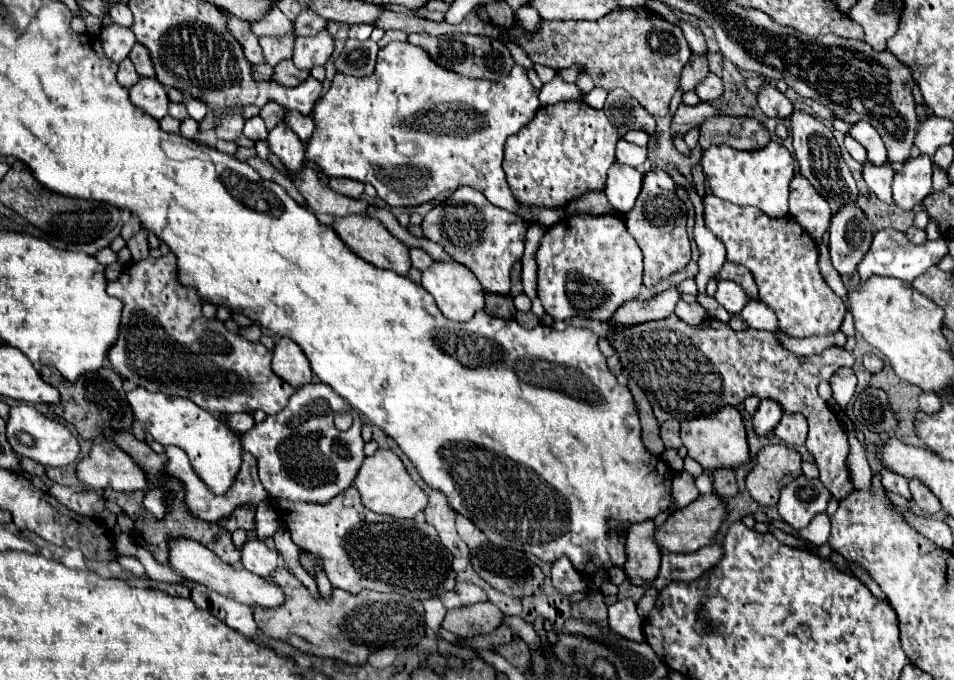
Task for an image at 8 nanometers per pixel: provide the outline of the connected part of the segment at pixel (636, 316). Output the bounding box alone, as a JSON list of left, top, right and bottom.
[610,285,680,325]

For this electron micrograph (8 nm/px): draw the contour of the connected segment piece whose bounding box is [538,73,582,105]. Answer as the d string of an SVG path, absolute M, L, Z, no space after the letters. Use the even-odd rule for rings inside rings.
M556 73L556 77L550 83L544 83L544 87L538 93L540 103L542 105L556 105L560 101L574 101L574 99L582 99L580 89L576 87L576 83L566 83L560 81L560 75Z

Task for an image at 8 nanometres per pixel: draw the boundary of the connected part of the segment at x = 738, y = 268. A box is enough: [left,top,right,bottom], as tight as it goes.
[716,263,758,299]

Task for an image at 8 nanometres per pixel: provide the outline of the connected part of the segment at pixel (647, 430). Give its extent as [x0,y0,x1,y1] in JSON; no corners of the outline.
[628,381,664,455]

